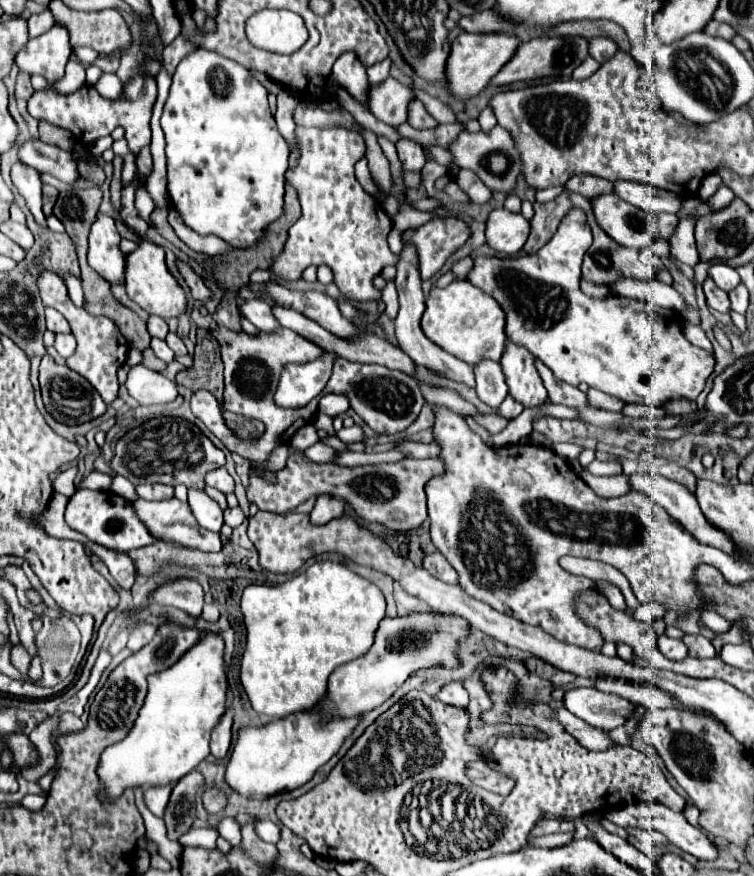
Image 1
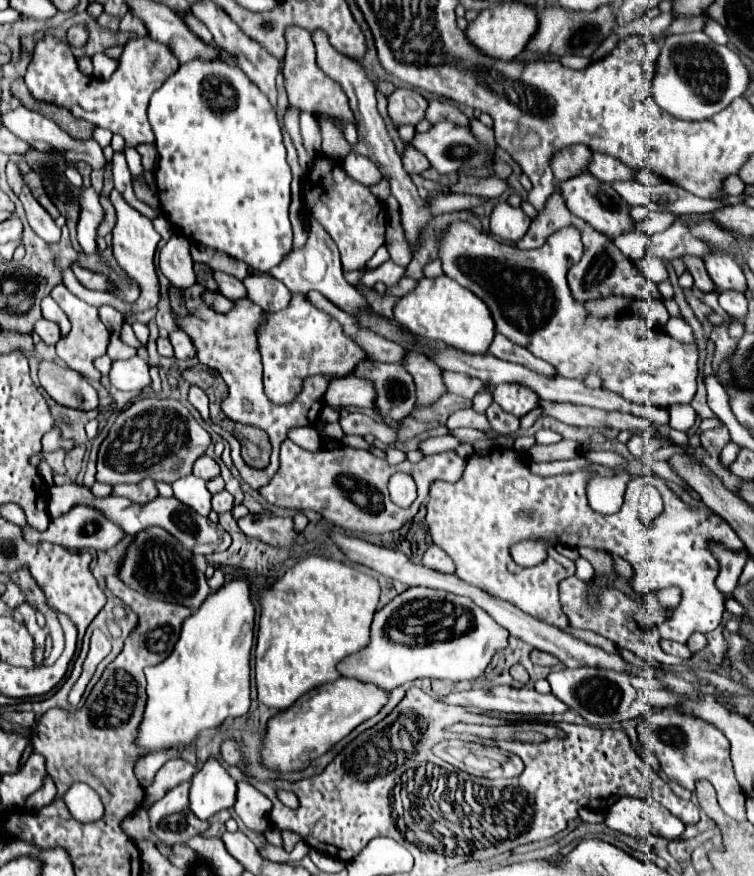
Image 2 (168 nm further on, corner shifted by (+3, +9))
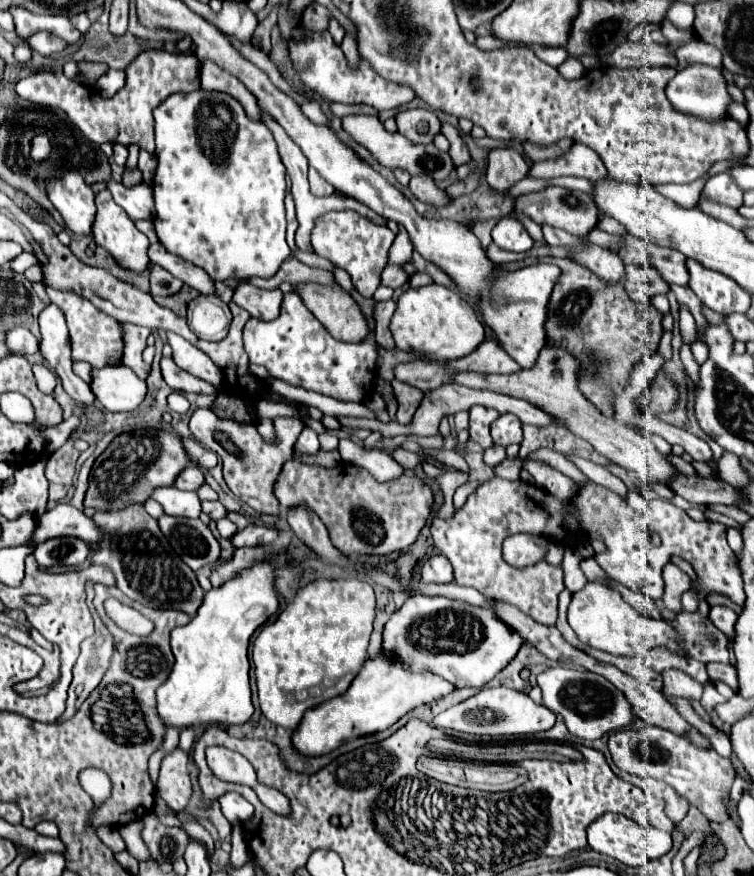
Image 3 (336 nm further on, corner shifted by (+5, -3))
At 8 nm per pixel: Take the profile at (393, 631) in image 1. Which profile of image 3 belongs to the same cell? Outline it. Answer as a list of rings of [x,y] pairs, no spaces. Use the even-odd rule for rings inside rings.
[[[415,595],[385,623],[381,649],[399,657],[411,671],[427,671],[445,677],[455,689],[479,689],[507,667],[521,645],[523,639],[487,609],[477,609],[447,597]]]

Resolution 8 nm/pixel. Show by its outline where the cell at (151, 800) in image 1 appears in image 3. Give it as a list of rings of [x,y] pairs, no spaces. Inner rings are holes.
[[[175,749],[163,759],[159,773],[159,791],[173,809],[183,811],[187,807],[193,789],[187,769],[187,755],[181,749]]]

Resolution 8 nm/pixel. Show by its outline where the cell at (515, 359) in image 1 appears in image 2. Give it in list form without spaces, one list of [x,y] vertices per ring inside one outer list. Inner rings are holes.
[[[497,385],[493,389],[493,401],[507,413],[515,417],[523,417],[525,413],[533,411],[537,407],[539,397],[521,385]]]

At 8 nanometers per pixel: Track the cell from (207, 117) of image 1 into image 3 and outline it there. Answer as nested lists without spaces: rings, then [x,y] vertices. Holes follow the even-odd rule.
[[[191,91],[191,93],[173,93],[171,97],[167,97],[161,105],[157,105],[153,109],[153,117],[155,117],[155,155],[157,155],[157,173],[155,173],[155,179],[153,179],[153,193],[155,193],[155,231],[157,231],[157,237],[161,241],[161,245],[169,251],[169,253],[175,253],[177,257],[205,269],[213,281],[225,281],[229,277],[235,277],[235,279],[251,279],[251,277],[263,277],[263,279],[269,279],[273,277],[279,267],[293,255],[287,241],[285,241],[285,227],[287,227],[287,221],[285,221],[285,189],[287,189],[287,183],[285,183],[285,165],[279,157],[279,151],[277,151],[277,143],[273,141],[273,135],[269,133],[269,129],[265,129],[265,125],[261,125],[261,121],[253,121],[245,109],[241,107],[241,103],[237,99],[233,99],[231,95],[227,93],[221,93],[221,91]]]

